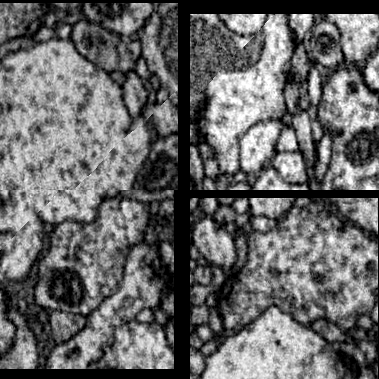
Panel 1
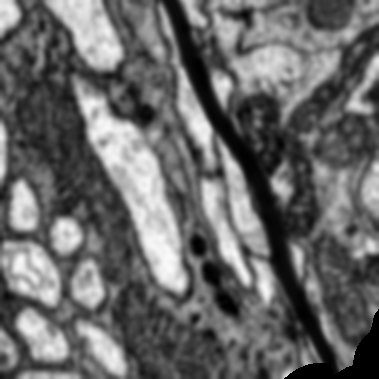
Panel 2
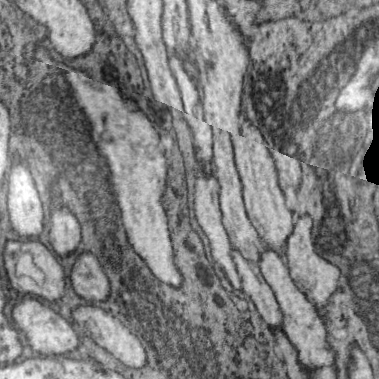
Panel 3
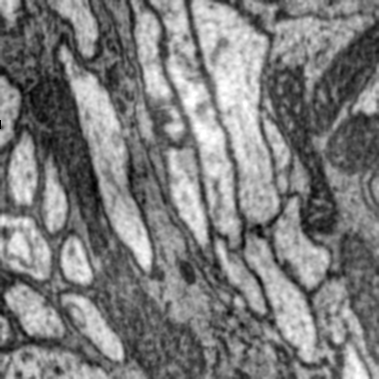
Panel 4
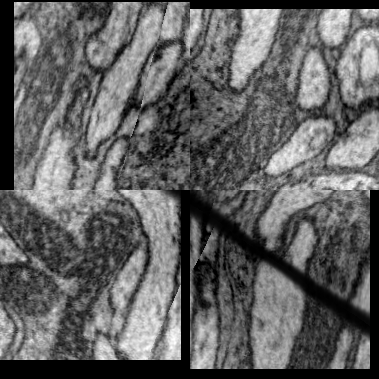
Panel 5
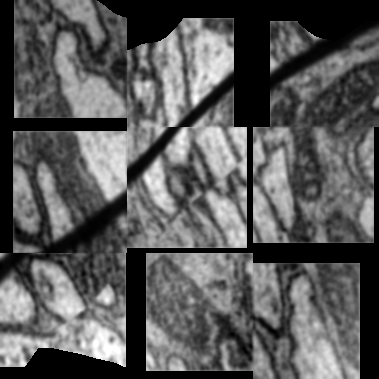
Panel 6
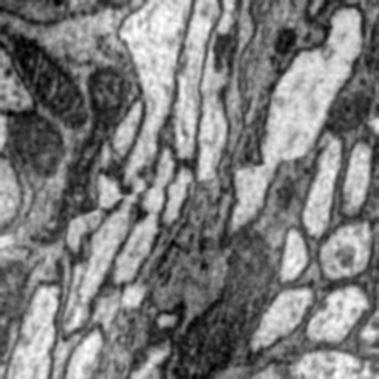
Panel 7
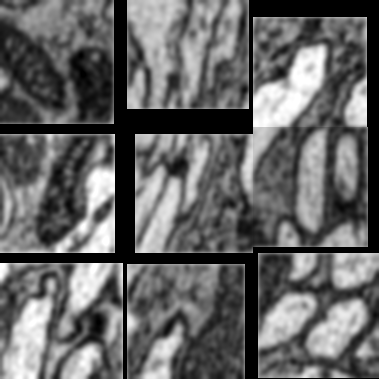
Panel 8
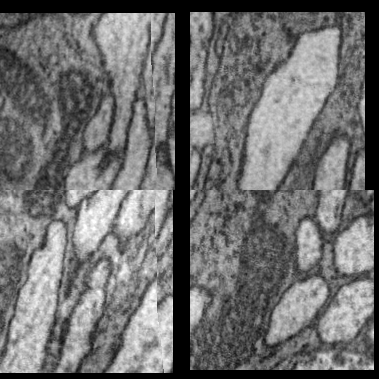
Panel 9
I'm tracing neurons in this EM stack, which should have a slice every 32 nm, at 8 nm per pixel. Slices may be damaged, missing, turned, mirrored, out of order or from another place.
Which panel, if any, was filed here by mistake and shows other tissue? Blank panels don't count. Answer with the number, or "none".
1

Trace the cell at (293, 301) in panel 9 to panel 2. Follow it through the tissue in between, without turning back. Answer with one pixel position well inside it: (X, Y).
(96, 341)

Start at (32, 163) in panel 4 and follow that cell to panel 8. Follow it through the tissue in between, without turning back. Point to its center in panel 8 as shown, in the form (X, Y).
(345, 170)

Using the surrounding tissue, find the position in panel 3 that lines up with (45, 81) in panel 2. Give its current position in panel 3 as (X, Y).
(48, 85)

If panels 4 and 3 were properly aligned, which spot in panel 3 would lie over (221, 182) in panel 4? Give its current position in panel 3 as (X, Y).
(232, 191)

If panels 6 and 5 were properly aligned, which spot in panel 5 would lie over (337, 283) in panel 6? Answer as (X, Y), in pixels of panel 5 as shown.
(47, 83)

